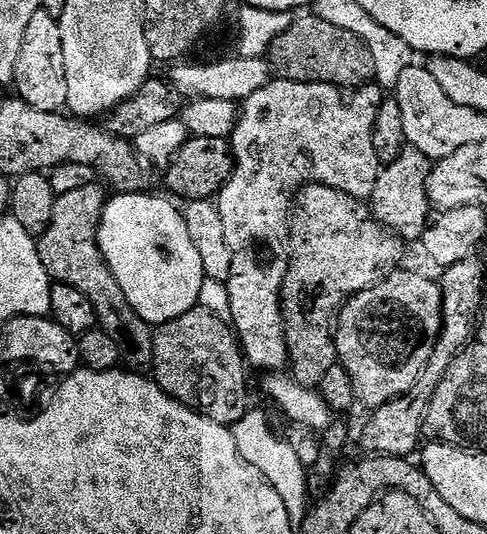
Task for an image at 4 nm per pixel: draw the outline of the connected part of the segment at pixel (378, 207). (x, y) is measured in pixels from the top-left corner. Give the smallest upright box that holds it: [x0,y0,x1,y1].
[370,147,433,243]

